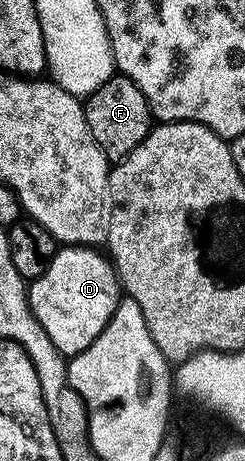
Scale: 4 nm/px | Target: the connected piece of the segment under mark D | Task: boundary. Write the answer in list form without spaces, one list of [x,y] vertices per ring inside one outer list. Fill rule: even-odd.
[[[62,247],[57,257],[51,262],[49,269],[43,274],[43,278],[32,281],[28,285],[29,305],[33,311],[33,317],[43,326],[47,332],[47,338],[55,342],[55,350],[59,350],[66,358],[72,358],[83,354],[107,330],[115,310],[123,299],[121,281],[117,278],[117,269],[108,255],[92,248]]]

